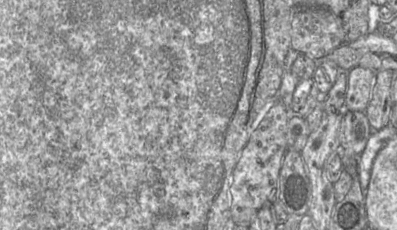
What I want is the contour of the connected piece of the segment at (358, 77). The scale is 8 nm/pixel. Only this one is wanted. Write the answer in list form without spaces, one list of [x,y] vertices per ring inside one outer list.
[[[356,66],[348,71],[346,110],[365,112],[375,83],[375,72]]]

